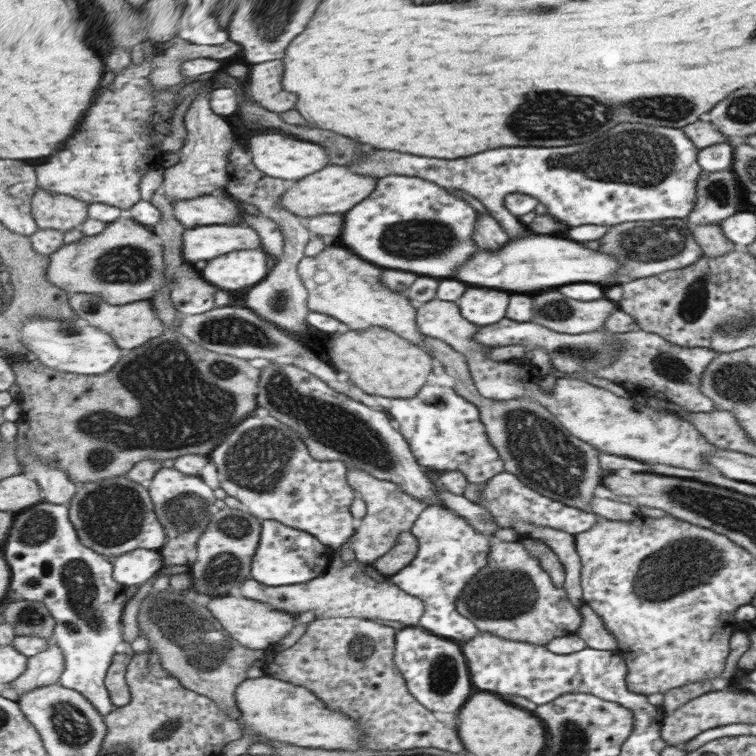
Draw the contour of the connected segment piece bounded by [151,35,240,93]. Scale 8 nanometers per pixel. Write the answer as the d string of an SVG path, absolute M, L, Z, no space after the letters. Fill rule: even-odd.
M178 35L166 42L164 51L156 58L156 69L151 74L157 93L174 88L179 84L184 86L194 80L182 74L181 66L193 58L212 58L223 61L224 58L234 58L240 52L240 45L230 41L218 46L198 45L181 38Z

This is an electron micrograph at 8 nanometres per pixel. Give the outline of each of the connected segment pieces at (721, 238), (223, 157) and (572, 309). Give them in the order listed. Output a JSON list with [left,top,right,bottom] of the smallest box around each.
[[685,218,737,258],[163,90,232,202],[531,290,620,334]]

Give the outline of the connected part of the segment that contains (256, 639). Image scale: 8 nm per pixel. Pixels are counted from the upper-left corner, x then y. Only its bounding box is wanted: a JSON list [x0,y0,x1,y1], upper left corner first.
[206,594,297,650]

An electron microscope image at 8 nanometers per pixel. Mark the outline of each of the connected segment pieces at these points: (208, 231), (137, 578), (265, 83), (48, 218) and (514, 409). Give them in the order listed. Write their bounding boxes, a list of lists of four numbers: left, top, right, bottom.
[[184,224,262,263],[114,548,165,587],[247,60,298,112],[33,187,90,233],[425,336,609,512]]

